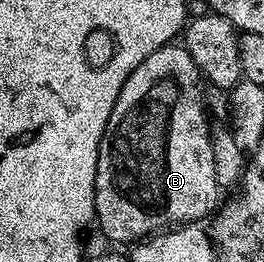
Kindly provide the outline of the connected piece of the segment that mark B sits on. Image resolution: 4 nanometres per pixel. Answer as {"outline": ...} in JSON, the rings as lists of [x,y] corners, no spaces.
{"outline":[[[172,43],[153,51],[121,87],[99,144],[95,176],[95,221],[109,240],[138,243],[172,226],[202,222],[202,217],[210,218],[216,212],[221,190],[213,175],[211,126],[199,81],[201,74],[189,51]]]}

